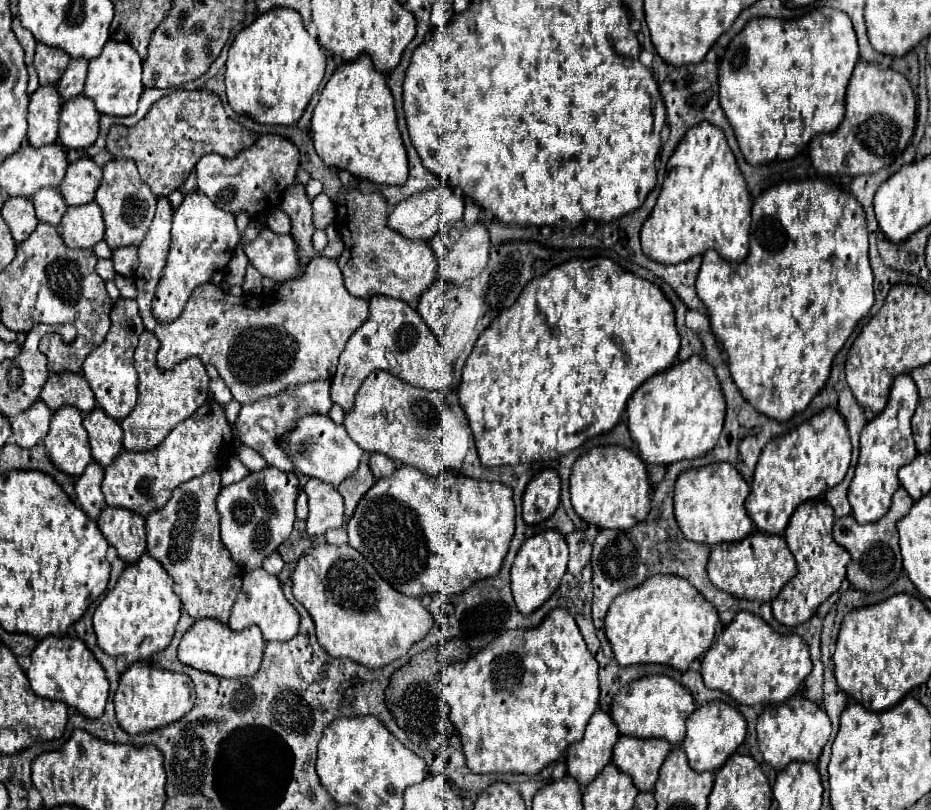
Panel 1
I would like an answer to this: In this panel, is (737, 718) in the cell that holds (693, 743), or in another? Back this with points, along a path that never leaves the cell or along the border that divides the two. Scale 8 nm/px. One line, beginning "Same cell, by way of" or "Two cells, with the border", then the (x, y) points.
Same cell, by way of (723, 738)

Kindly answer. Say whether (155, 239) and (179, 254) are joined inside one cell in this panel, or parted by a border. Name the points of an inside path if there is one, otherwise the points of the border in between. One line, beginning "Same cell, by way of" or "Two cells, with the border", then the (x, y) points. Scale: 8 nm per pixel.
Two cells, with the border (174, 210), (173, 224), (171, 229), (171, 242), (169, 245), (167, 262), (166, 265), (163, 267), (157, 288), (155, 289), (153, 302)

